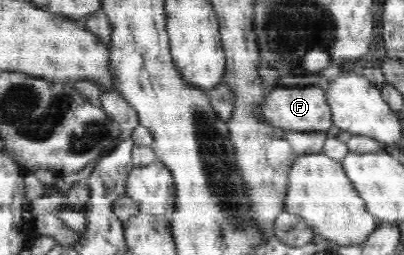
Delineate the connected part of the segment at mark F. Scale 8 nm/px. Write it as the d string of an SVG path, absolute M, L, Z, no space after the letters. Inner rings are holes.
M319 85L289 86L275 88L268 92L263 101L263 114L270 124L284 128L284 131L322 131L334 128L332 108L328 104L327 91L319 89Z

